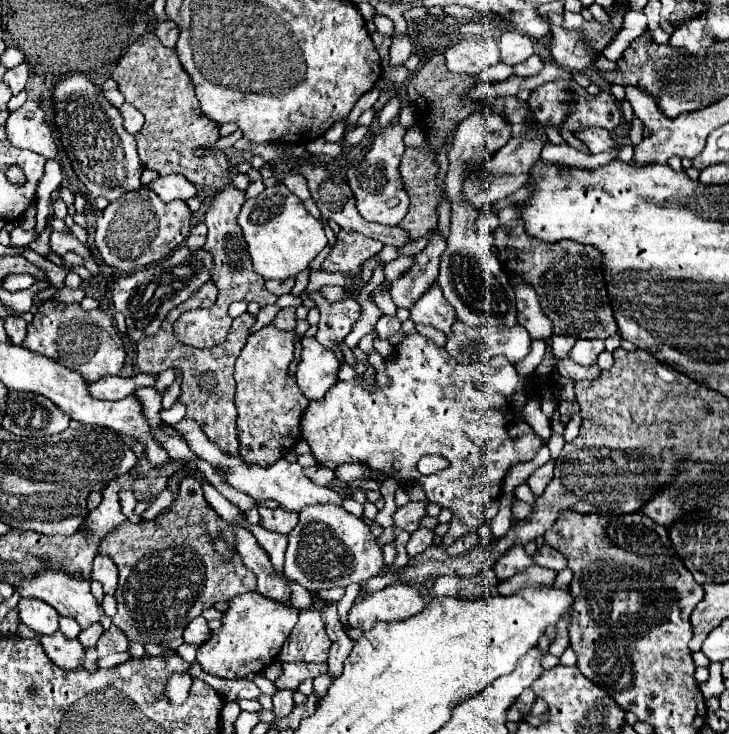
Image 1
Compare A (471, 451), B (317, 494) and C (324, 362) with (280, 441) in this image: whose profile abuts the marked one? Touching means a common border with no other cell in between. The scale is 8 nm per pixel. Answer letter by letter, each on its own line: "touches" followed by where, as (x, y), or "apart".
A: touches (300, 421)
B: touches (259, 464)
C: touches (300, 390)

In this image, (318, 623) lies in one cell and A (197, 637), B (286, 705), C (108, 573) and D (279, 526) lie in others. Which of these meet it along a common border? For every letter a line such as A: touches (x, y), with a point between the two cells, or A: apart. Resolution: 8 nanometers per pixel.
A: apart
B: apart
C: apart
D: apart

